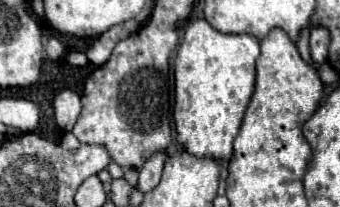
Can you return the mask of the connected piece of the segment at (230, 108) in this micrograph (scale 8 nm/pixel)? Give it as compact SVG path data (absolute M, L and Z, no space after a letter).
M206 19L192 21L184 33L174 59L174 125L178 143L196 157L210 157L216 161L232 159L232 143L240 131L244 111L254 93L256 59L260 55L260 41L252 35L226 35L210 27Z

